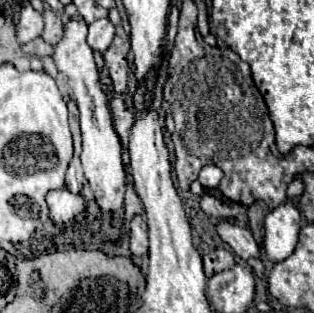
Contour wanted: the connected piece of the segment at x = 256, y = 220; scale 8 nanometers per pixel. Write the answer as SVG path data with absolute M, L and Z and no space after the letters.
M258 201L258 203L254 203L254 205L248 207L250 231L252 231L252 235L254 235L254 239L256 239L258 245L262 245L262 239L264 239L264 227L262 227L262 221L264 221L266 213L268 213L268 207L266 207L262 201Z

